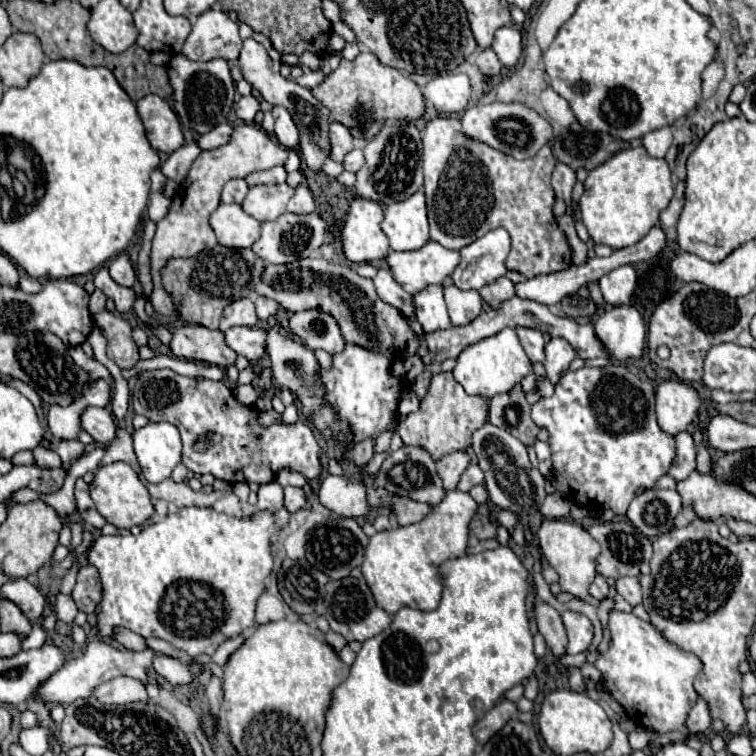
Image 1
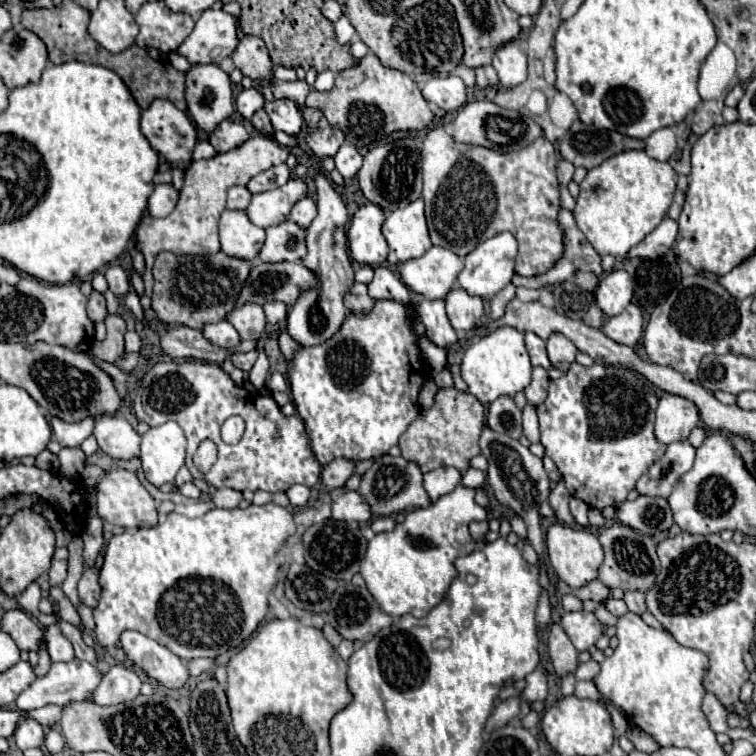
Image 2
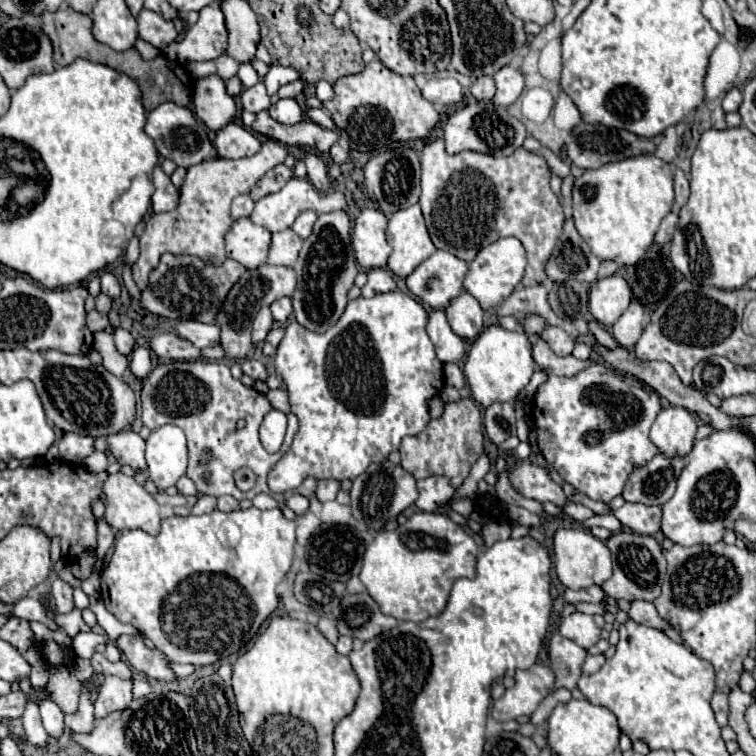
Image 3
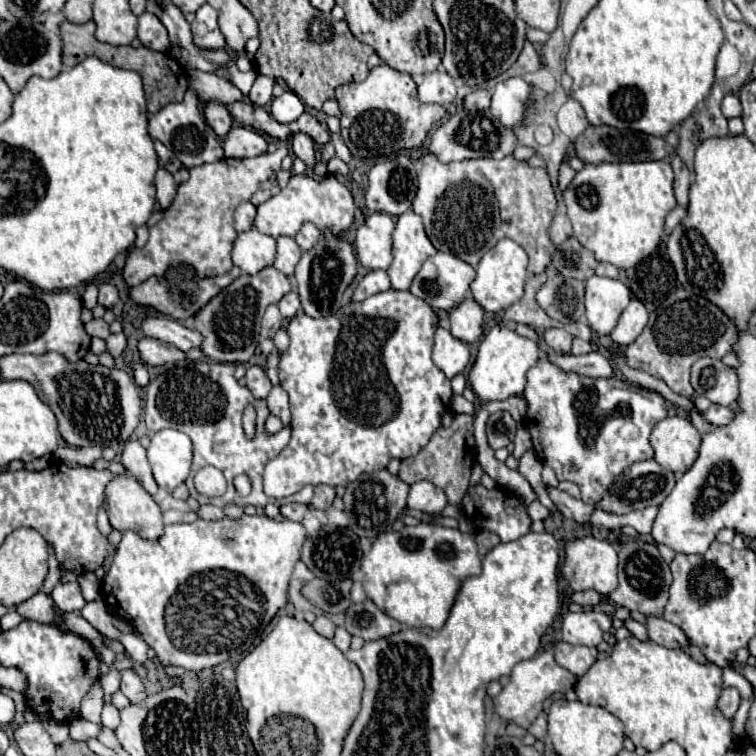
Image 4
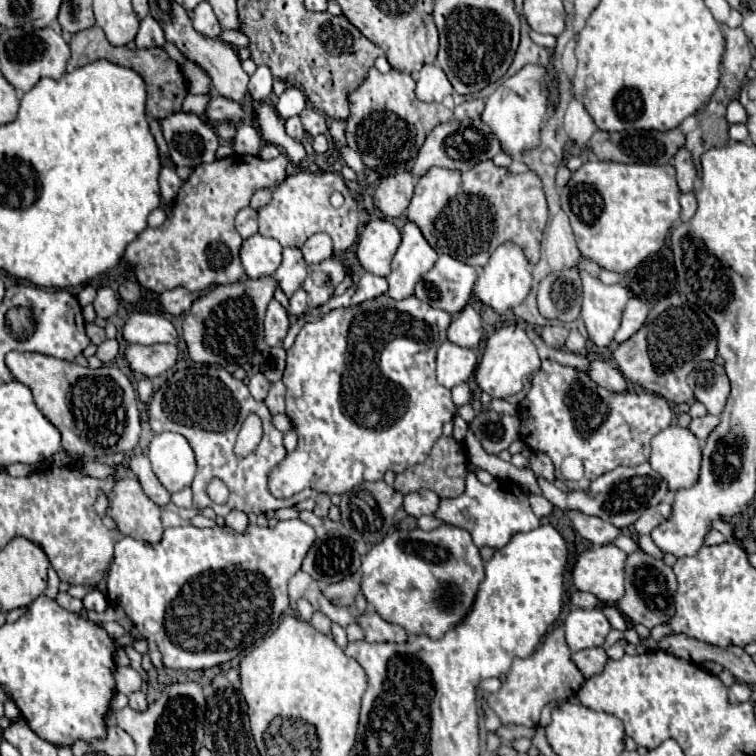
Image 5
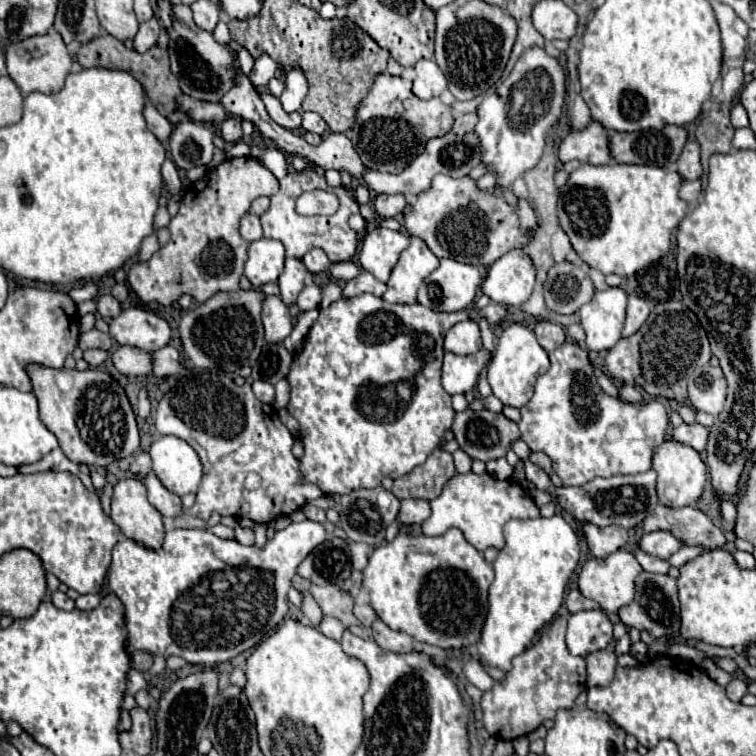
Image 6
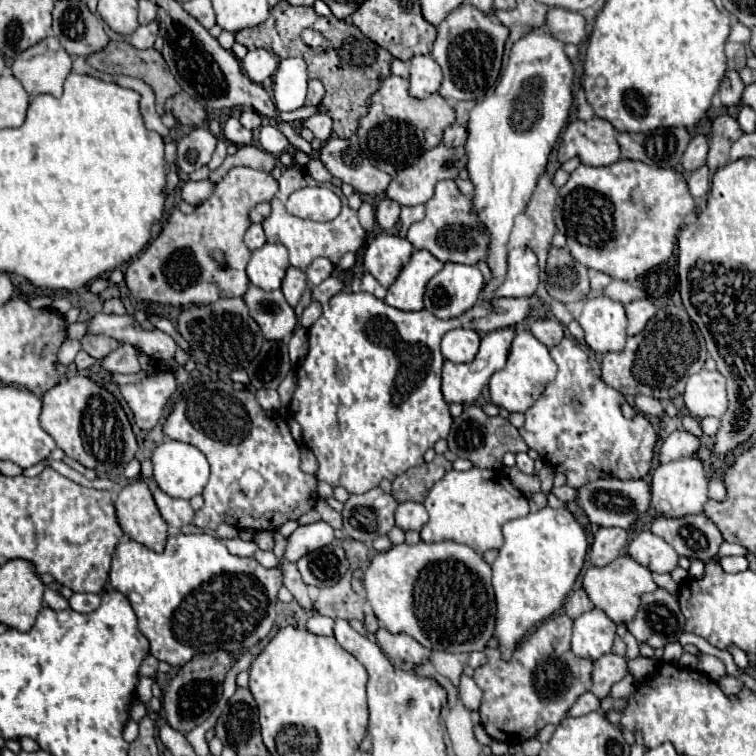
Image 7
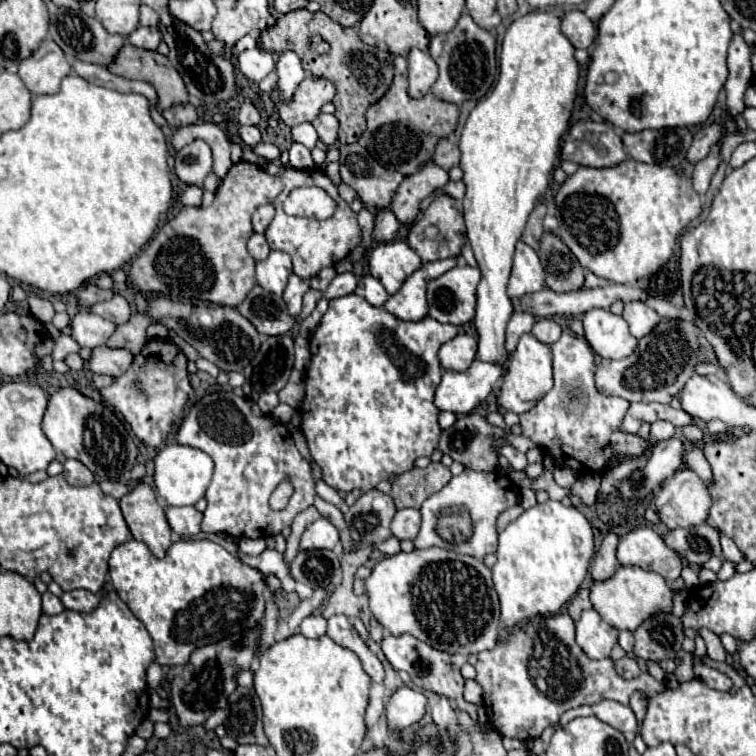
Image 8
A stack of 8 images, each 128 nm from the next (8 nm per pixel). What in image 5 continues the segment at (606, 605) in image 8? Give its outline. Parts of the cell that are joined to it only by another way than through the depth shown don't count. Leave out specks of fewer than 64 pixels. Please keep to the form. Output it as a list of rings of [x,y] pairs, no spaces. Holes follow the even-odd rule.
[[[614,544],[582,552],[572,570],[576,588],[594,594],[602,604],[616,604],[624,596],[626,558],[626,552]]]

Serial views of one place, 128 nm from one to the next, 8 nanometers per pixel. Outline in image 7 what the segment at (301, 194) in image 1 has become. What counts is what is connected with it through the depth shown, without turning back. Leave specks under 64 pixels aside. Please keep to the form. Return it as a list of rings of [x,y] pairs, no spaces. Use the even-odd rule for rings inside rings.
[[[318,258],[314,260],[308,270],[306,270],[306,276],[308,276],[308,282],[310,286],[318,286],[322,280],[326,280],[328,276],[332,276],[332,270],[334,270],[334,264],[328,260],[328,258]]]

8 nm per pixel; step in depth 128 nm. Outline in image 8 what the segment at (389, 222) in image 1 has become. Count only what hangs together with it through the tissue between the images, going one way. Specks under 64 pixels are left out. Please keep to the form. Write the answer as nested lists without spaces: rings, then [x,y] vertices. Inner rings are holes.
[[[458,258],[428,262],[420,270],[416,270],[398,290],[398,294],[390,296],[384,308],[394,314],[400,320],[406,322],[418,322],[428,316],[428,304],[426,304],[426,284],[450,268],[458,266]]]

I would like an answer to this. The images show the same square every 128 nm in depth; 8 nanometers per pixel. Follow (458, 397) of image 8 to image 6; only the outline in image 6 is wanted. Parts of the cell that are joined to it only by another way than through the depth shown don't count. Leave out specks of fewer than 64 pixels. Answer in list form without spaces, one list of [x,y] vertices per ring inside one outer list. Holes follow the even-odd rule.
[[[482,348],[480,352],[470,354],[470,356],[456,356],[456,354],[446,352],[444,366],[442,366],[444,390],[450,396],[470,392],[476,386],[478,376],[488,366],[488,362],[490,362],[490,354],[486,348]]]

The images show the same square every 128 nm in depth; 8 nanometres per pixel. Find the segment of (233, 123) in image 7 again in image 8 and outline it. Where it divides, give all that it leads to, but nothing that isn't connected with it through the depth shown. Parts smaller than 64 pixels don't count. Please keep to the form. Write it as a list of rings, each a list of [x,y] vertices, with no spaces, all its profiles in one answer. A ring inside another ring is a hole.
[[[234,122],[232,126],[228,126],[228,132],[230,132],[230,134],[238,132],[240,140],[242,140],[244,144],[248,144],[248,146],[256,146],[256,144],[262,140],[260,130],[258,130],[256,126],[240,126],[238,122]]]

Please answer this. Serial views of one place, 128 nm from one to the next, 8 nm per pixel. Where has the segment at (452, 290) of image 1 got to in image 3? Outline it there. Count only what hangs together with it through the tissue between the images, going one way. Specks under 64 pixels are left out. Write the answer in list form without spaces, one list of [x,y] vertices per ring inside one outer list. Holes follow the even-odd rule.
[[[462,292],[458,298],[454,298],[454,302],[450,302],[450,306],[446,308],[446,316],[450,328],[464,340],[476,338],[484,324],[484,310],[468,292]]]

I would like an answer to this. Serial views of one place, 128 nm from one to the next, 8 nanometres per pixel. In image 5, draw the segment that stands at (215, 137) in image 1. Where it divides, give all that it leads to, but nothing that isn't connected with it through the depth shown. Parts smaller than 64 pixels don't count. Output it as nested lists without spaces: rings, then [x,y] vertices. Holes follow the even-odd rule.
[[[242,124],[242,126],[238,128],[234,140],[232,140],[234,150],[236,150],[238,154],[252,154],[252,156],[258,154],[260,142],[262,142],[262,138],[260,138],[258,130],[256,130],[254,126],[250,126],[250,124]]]

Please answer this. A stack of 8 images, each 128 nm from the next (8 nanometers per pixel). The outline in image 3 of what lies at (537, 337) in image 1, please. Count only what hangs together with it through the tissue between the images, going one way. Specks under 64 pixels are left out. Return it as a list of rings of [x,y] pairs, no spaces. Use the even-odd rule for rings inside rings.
[[[542,338],[534,342],[534,360],[542,370],[556,376],[574,376],[594,364],[592,358],[578,360],[574,356],[556,356]]]

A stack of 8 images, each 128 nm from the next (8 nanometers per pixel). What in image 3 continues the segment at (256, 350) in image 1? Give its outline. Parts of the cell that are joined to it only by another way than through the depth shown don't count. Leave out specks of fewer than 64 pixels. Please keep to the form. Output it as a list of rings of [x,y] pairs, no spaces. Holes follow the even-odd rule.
[[[182,320],[174,324],[174,332],[192,342],[196,348],[206,348],[206,346],[216,346],[218,344],[218,326],[214,324],[202,324],[196,320]]]

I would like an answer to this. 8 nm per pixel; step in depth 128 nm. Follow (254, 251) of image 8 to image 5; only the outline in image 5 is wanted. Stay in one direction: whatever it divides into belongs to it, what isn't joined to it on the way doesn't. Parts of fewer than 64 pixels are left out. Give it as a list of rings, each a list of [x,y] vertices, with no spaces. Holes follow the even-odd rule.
[[[244,208],[236,216],[236,230],[242,238],[250,238],[258,232],[258,212],[252,208]]]

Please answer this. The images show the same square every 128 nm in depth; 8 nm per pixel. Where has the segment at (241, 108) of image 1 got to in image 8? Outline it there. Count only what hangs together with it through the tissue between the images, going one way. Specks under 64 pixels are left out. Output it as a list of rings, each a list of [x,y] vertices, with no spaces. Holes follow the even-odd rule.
[[[256,46],[254,50],[244,50],[238,56],[238,68],[248,80],[260,82],[276,68],[276,56],[264,48]]]

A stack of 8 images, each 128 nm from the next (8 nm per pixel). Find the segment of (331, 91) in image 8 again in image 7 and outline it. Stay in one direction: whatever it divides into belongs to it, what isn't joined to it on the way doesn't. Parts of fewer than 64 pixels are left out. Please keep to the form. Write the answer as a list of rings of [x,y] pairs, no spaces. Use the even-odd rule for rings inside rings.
[[[308,80],[308,96],[306,96],[306,106],[318,106],[324,98],[326,90],[320,80]]]

